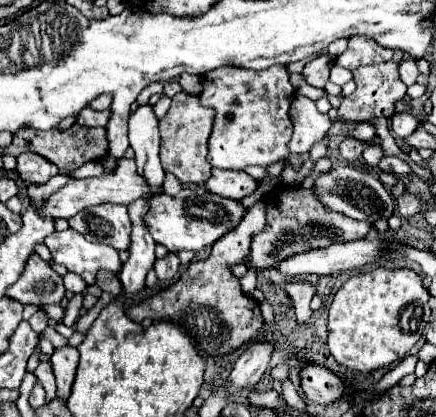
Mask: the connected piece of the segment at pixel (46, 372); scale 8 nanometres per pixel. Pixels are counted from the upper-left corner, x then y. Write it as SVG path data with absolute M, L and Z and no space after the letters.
M44 361L44 363L40 363L38 365L38 369L34 371L34 375L40 379L40 383L44 385L44 389L46 389L46 397L48 397L48 401L56 395L56 377L54 377L54 371L52 371L52 365L48 363L48 361Z

